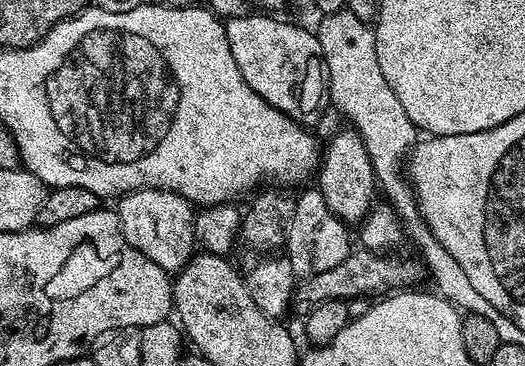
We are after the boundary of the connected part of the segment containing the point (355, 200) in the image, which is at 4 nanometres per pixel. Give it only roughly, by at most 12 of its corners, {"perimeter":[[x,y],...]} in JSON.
{"perimeter":[[350,126],[322,149],[317,190],[344,224],[376,203],[369,150]]}

